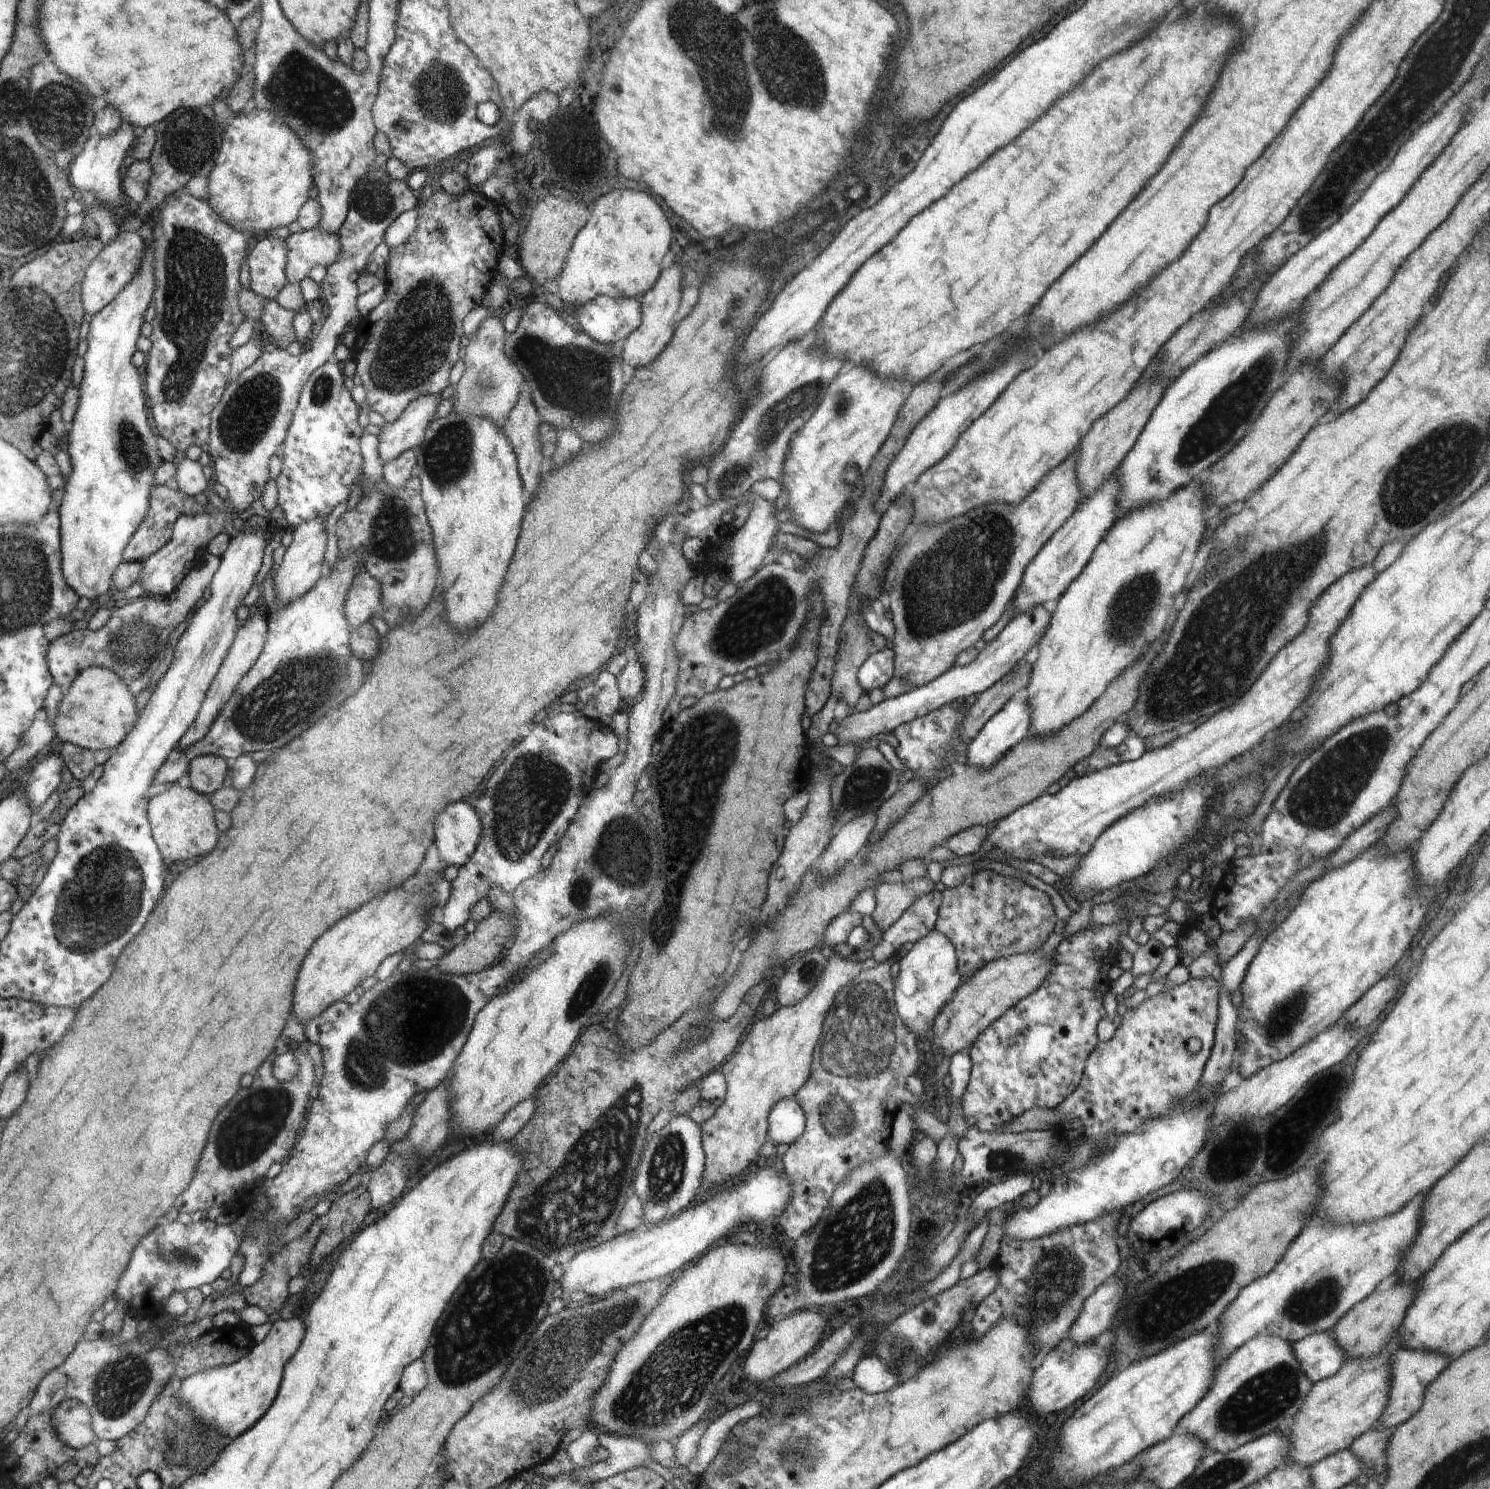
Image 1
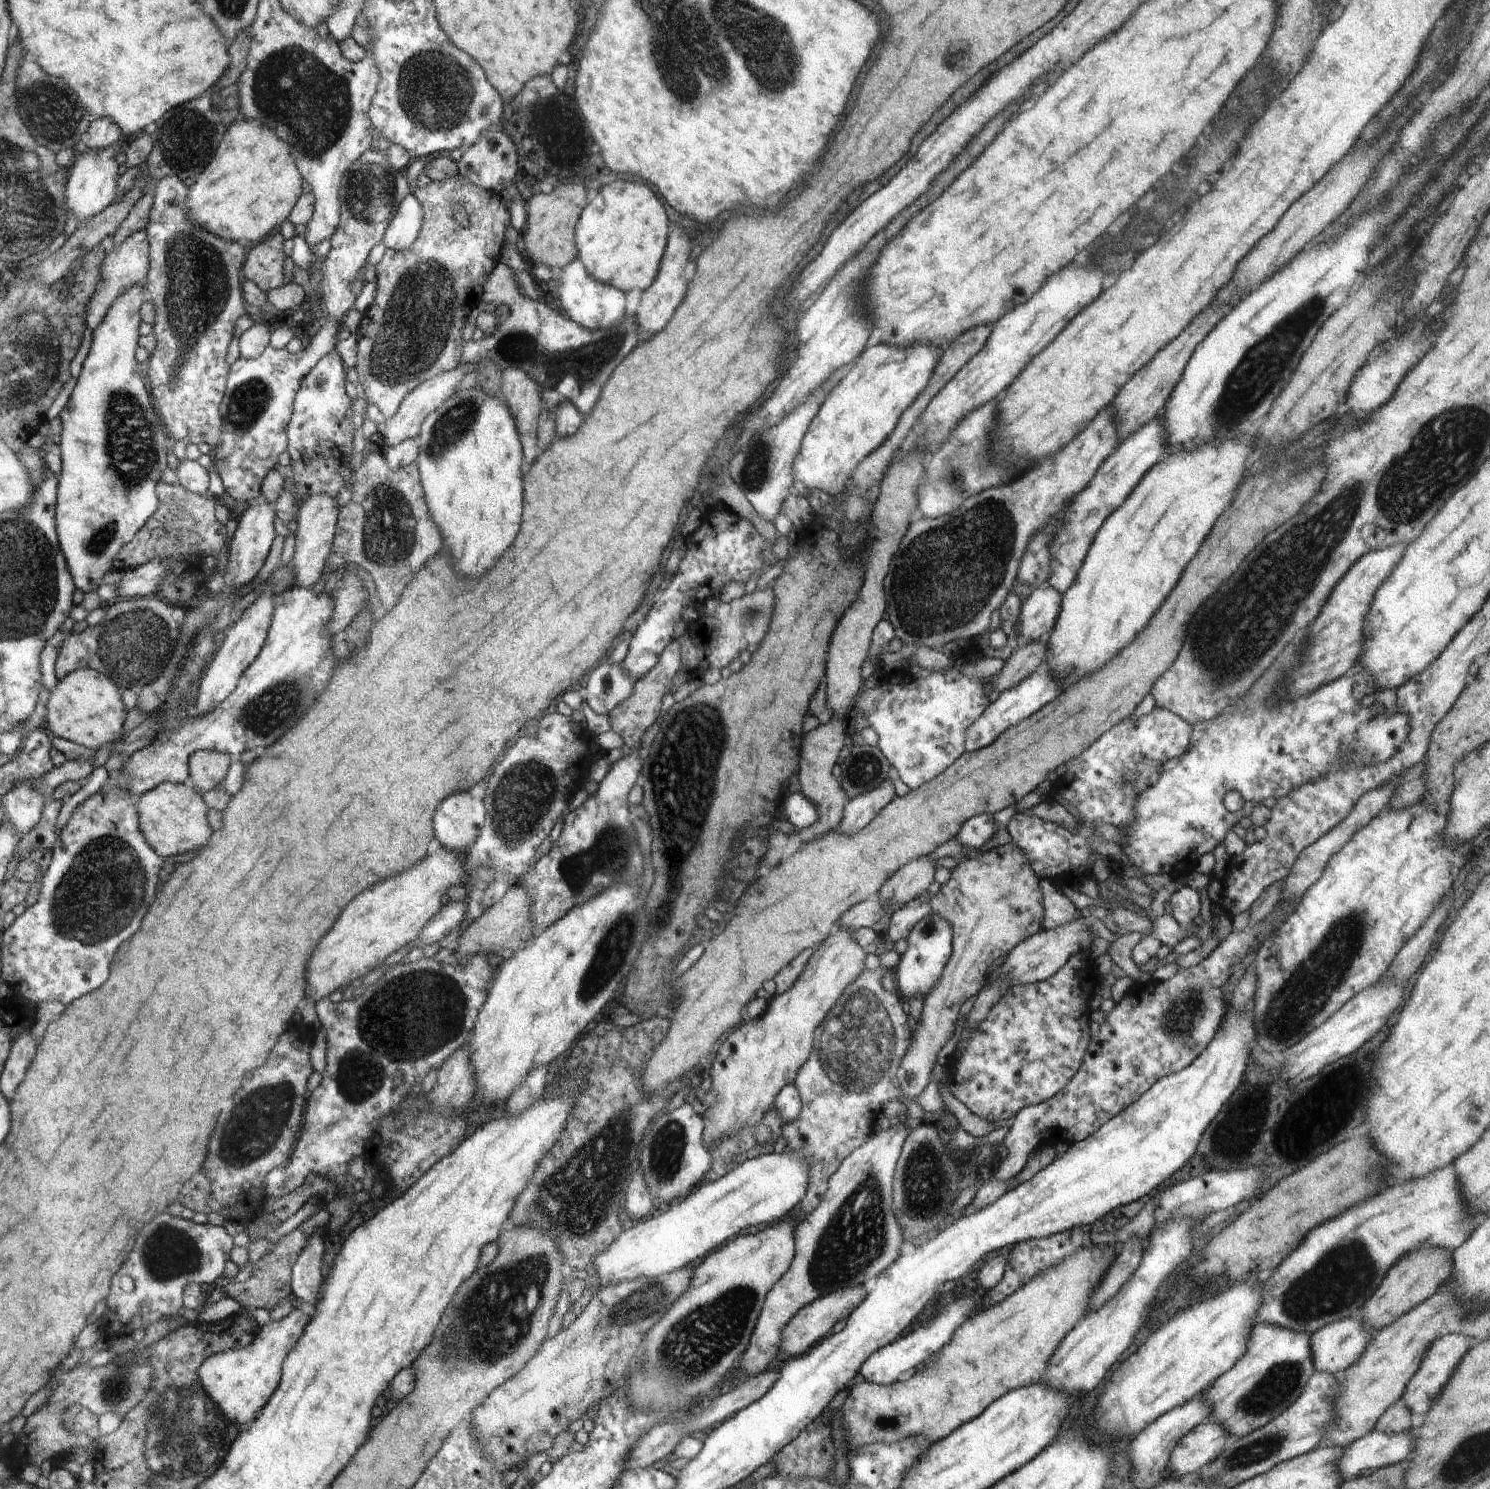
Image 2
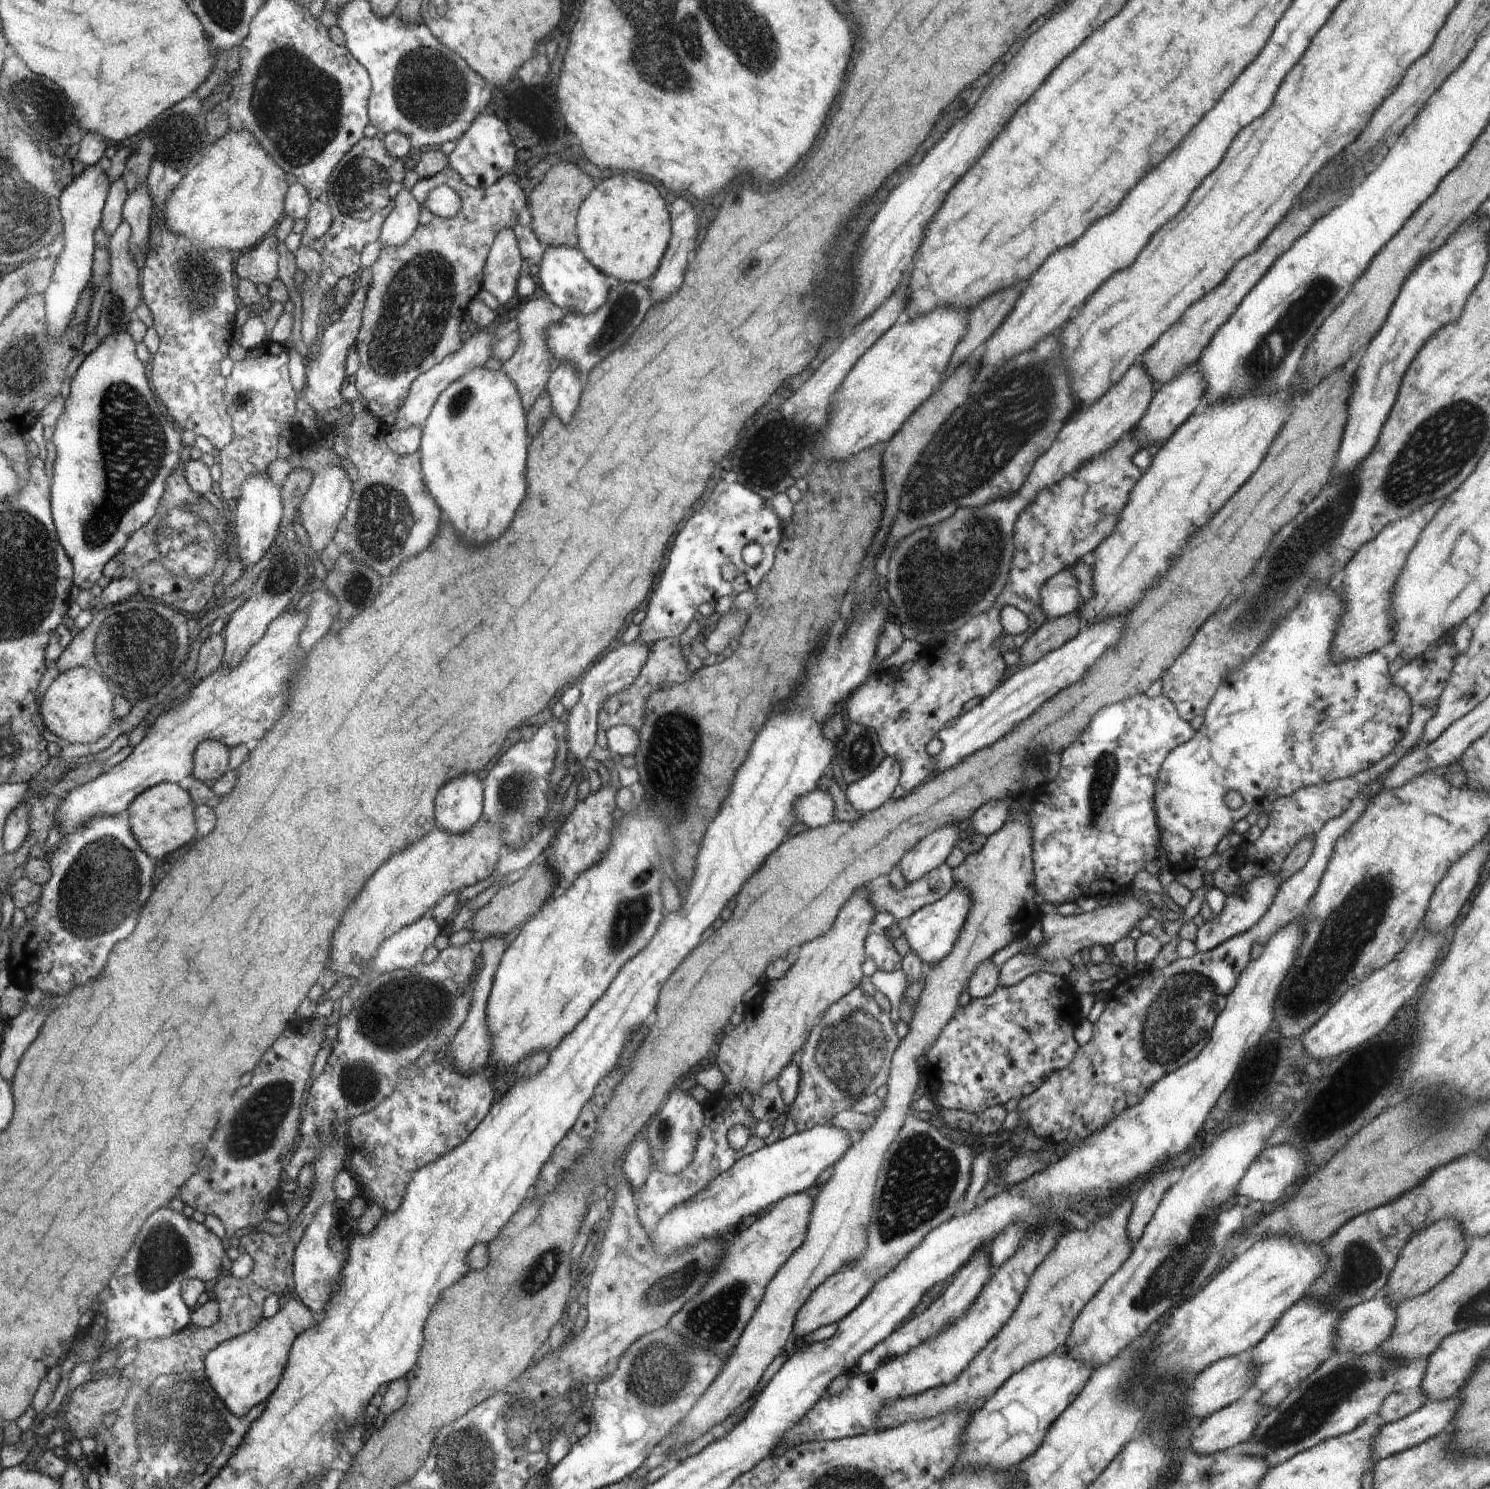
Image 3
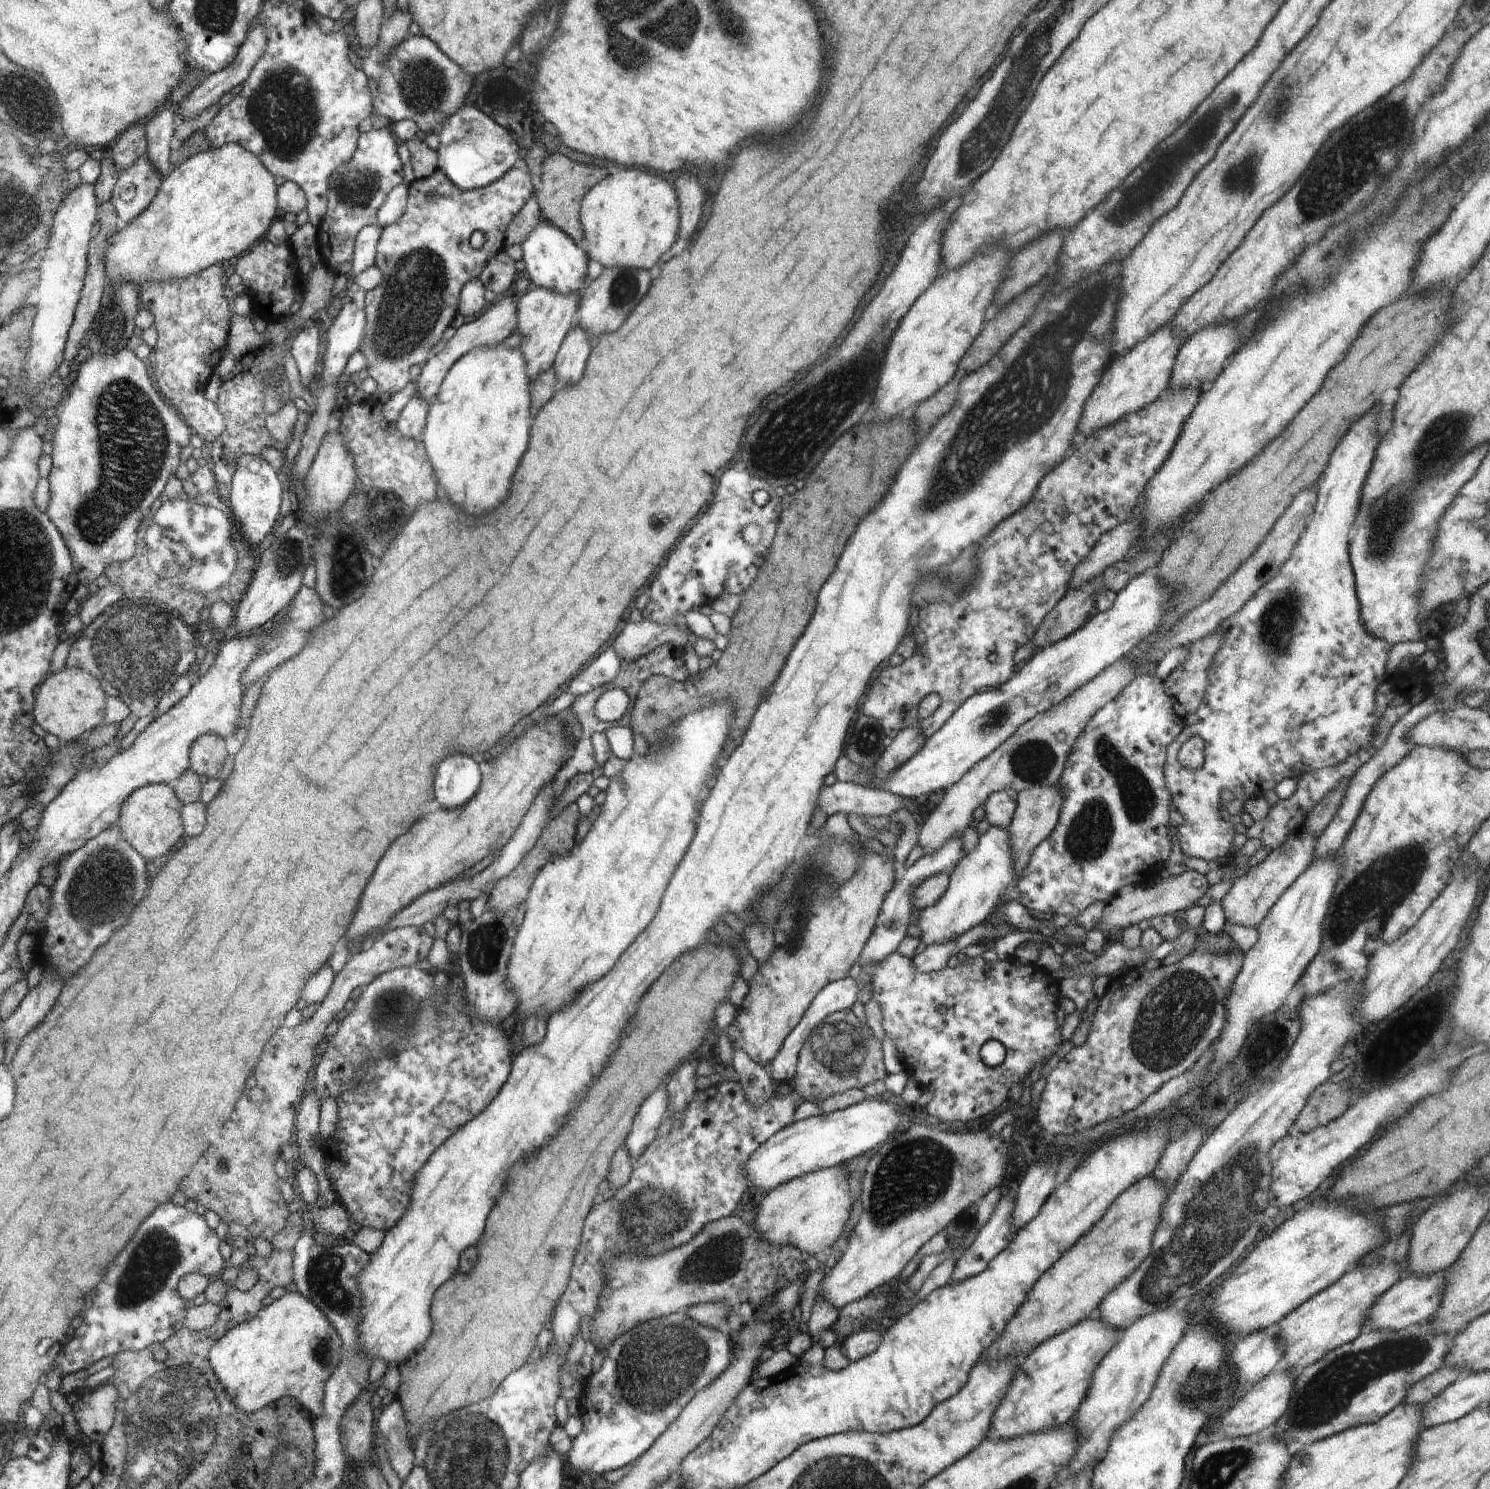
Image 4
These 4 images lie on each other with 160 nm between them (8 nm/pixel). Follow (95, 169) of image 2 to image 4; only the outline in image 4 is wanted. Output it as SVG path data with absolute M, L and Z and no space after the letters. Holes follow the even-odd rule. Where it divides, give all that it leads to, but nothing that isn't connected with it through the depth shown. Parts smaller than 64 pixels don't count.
M82 181L78 187L67 194L64 202L57 210L52 226L51 240L49 246L42 251L42 260L39 263L39 281L33 291L32 303L37 308L32 328L31 348L27 354L27 373L31 384L31 392L38 392L40 386L45 384L46 378L58 372L58 366L64 358L65 345L68 344L69 330L73 326L73 318L76 316L77 305L81 300L81 293L84 290L84 282L88 276L89 266L89 245L93 237L90 234L92 226L98 221L100 215L100 204L98 194L95 193L95 186L92 183Z

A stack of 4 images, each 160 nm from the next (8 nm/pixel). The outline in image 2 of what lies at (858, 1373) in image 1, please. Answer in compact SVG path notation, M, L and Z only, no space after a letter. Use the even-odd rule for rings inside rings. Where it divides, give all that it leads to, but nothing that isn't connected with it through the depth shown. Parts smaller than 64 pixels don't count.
M964 1294L960 1296L962 1300L954 1302L952 1306L948 1306L942 1314L938 1314L932 1324L922 1324L920 1328L900 1336L891 1344L884 1346L881 1350L875 1351L861 1366L859 1374L866 1379L867 1382L881 1386L891 1386L894 1382L901 1381L907 1376L912 1376L918 1368L921 1368L929 1362L934 1356L952 1340L954 1332L974 1314L974 1306L976 1299L974 1296Z

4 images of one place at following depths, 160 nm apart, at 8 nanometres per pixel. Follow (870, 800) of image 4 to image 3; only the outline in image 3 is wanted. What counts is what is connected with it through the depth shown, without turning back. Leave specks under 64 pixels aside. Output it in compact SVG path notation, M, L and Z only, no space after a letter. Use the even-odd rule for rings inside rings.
M816 787L796 800L794 810L796 822L804 824L808 829L815 829L834 820L835 802L830 793Z

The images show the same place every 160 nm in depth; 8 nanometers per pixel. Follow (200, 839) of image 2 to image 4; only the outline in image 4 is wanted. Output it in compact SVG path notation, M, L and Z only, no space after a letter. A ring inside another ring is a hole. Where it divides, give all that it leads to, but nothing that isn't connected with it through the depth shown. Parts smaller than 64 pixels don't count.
M167 784L146 785L136 790L121 806L118 827L128 842L146 858L160 858L168 854L176 842L182 838L183 803L173 787Z

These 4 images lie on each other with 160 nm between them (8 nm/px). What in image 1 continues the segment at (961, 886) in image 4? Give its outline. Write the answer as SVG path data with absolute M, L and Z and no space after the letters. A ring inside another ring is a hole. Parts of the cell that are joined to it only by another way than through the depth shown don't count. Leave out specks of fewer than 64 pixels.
M932 930L917 941L899 963L900 974L894 980L894 1007L906 1028L925 1045L926 1034L932 1029L936 1016L964 982L957 970L957 955L950 940Z

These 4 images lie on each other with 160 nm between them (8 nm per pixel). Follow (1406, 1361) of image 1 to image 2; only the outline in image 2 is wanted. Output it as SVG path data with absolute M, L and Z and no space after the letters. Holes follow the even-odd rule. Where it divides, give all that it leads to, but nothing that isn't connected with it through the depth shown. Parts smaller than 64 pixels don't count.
M1446 1334L1440 1338L1436 1338L1428 1350L1426 1356L1422 1358L1422 1364L1418 1368L1418 1372L1410 1378L1410 1382L1404 1390L1404 1402L1408 1406L1408 1410L1412 1414L1427 1414L1428 1410L1434 1406L1434 1402L1438 1400L1438 1396L1442 1394L1442 1390L1446 1388L1446 1384L1450 1382L1452 1374L1456 1372L1456 1366L1460 1364L1464 1354L1469 1350L1468 1336L1462 1334Z

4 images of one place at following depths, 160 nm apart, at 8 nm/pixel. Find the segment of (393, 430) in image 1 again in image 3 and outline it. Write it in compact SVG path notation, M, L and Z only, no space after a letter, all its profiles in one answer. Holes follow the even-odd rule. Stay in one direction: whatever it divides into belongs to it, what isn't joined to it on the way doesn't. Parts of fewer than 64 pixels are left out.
M481 330L481 332L476 335L468 335L466 344L461 346L460 350L457 350L456 353L449 354L440 365L433 366L432 369L426 373L422 373L421 376L413 382L413 388L410 389L408 400L405 401L402 408L397 410L397 419L392 426L394 432L410 427L420 429L429 418L429 414L432 412L437 398L440 397L453 382L460 381L461 378L472 369L484 367L486 361L492 356L495 330L492 335L488 335L483 331L484 330Z

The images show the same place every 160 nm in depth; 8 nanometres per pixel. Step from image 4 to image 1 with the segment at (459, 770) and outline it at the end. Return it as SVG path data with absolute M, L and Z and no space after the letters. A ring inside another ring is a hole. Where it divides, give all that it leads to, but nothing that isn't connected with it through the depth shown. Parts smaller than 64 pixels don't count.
M456 802L437 818L438 857L443 866L468 864L477 851L484 824L474 808Z

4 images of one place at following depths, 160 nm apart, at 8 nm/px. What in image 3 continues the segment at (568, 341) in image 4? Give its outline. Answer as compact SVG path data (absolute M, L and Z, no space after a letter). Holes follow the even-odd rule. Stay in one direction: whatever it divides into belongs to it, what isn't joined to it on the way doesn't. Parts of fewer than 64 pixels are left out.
M560 365L549 374L549 382L545 388L551 398L554 414L562 418L562 422L572 422L574 412L578 408L580 398L580 382L577 371L570 365Z

